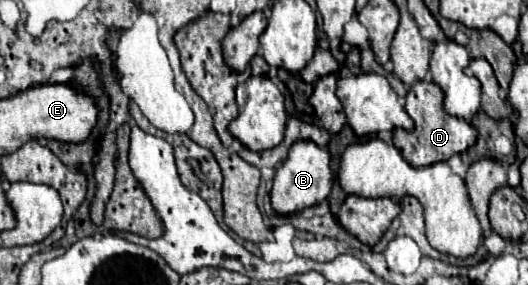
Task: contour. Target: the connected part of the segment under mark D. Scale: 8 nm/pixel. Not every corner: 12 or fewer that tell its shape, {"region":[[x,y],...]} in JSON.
{"region":[[418,81],[406,95],[414,131],[392,143],[414,167],[448,161],[476,129],[442,107],[442,89]]}

